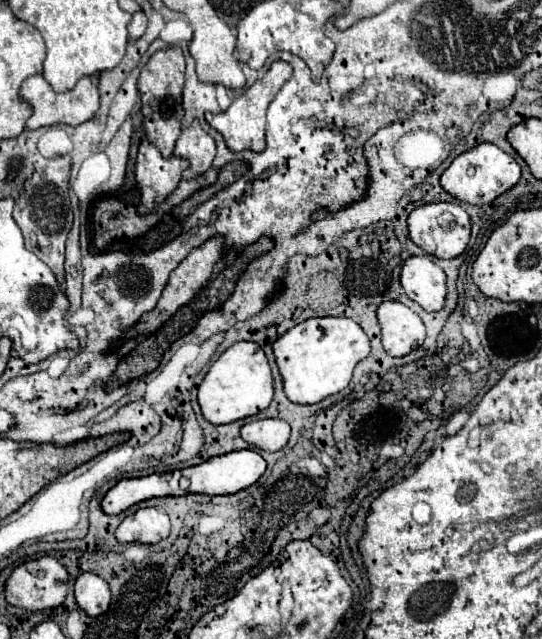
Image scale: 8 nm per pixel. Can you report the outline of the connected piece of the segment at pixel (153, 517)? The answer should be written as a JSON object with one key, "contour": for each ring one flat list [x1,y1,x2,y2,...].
{"contour":[[142,508,132,516,126,516,116,530,116,540,122,544,158,544,170,534,170,518,160,508]]}

